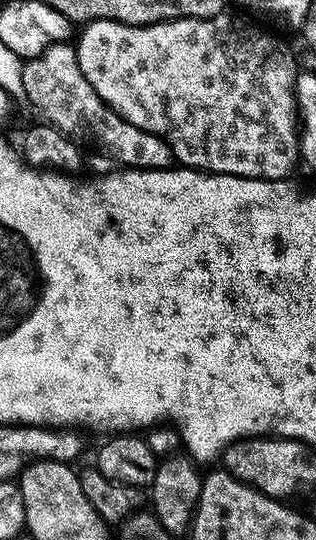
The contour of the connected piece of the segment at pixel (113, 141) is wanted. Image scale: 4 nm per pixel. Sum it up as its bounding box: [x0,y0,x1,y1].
[23,43,176,169]

